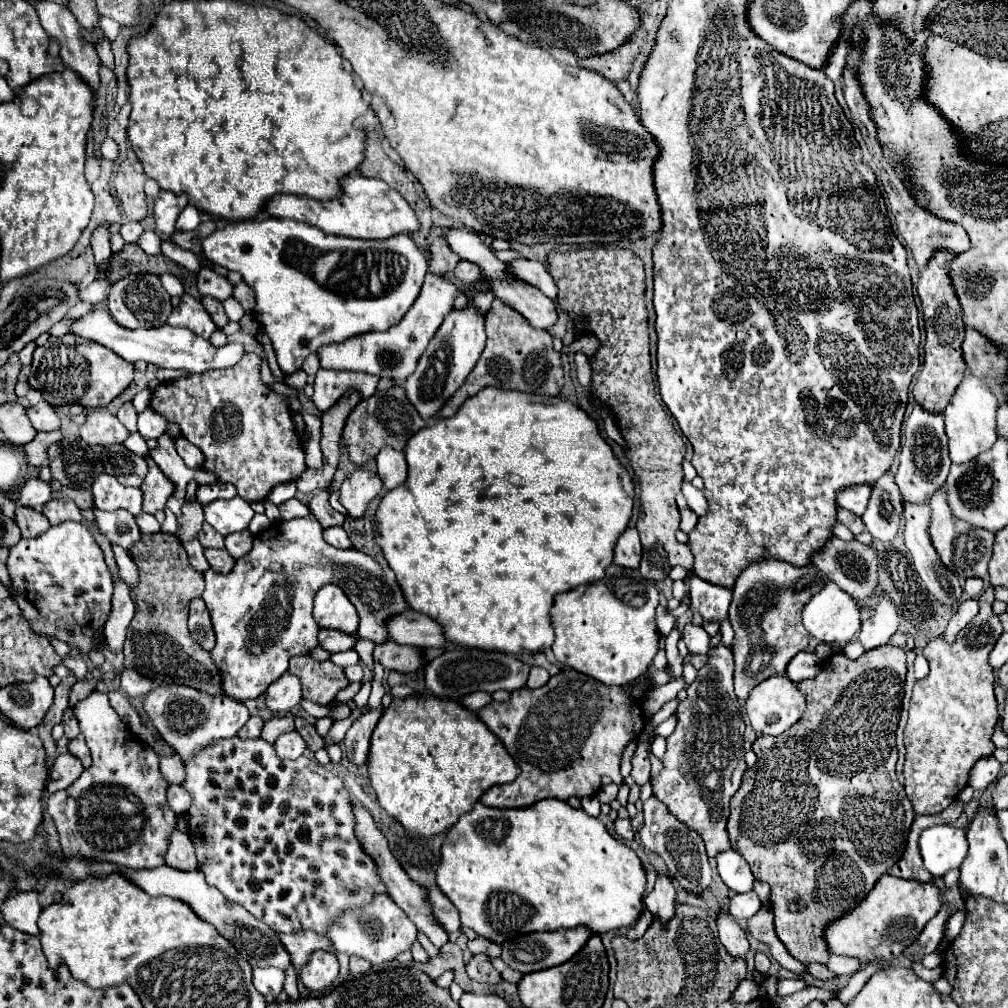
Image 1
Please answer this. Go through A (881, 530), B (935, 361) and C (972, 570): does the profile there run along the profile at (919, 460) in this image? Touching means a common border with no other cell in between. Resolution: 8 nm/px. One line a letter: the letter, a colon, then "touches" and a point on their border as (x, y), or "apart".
A: touches (896, 481)
B: touches (928, 410)
C: touches (936, 491)

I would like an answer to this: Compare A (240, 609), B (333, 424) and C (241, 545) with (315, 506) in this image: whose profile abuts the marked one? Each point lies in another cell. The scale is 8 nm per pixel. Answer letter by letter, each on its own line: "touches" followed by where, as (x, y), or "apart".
A: touches (317, 520)
B: touches (320, 490)
C: apart

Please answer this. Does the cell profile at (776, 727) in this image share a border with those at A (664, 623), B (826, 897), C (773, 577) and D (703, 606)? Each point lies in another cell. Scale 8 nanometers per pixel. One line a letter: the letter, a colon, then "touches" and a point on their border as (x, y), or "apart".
A: apart
B: touches (792, 723)
C: touches (762, 681)
D: apart

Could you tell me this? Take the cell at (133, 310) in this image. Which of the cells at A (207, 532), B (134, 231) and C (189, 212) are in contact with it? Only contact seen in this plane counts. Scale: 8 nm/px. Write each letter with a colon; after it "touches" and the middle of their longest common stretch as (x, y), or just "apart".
A: apart
B: apart
C: apart

